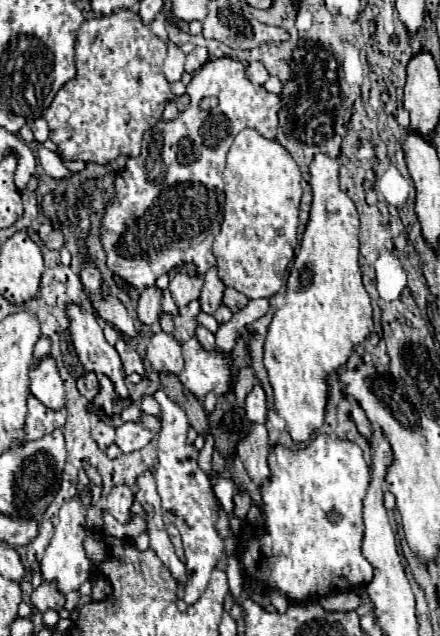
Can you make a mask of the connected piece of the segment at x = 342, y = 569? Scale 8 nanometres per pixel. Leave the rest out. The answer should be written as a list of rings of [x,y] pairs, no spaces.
[[[317,435],[313,439],[313,443],[309,447],[305,447],[305,449],[301,449],[301,451],[289,451],[283,445],[275,445],[271,449],[271,455],[269,455],[269,469],[271,469],[271,479],[269,479],[267,485],[261,487],[265,525],[261,529],[255,529],[255,533],[251,533],[251,537],[241,539],[241,563],[243,563],[245,577],[259,581],[259,585],[265,587],[265,589],[277,587],[293,603],[301,603],[305,597],[309,599],[309,597],[325,597],[325,595],[331,595],[331,593],[337,593],[337,591],[353,591],[361,583],[363,585],[371,583],[371,579],[373,579],[373,567],[371,567],[371,563],[361,553],[361,541],[363,541],[363,519],[361,519],[361,511],[363,511],[363,497],[365,497],[369,481],[371,481],[371,473],[369,473],[369,465],[363,459],[361,447],[355,445],[355,443],[351,443],[351,441],[347,441],[347,439],[333,439],[329,435]]]

